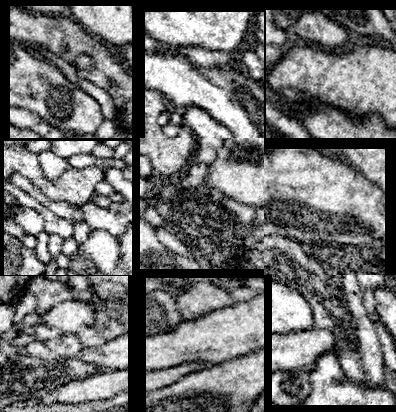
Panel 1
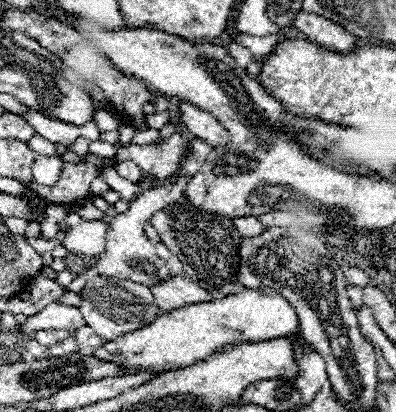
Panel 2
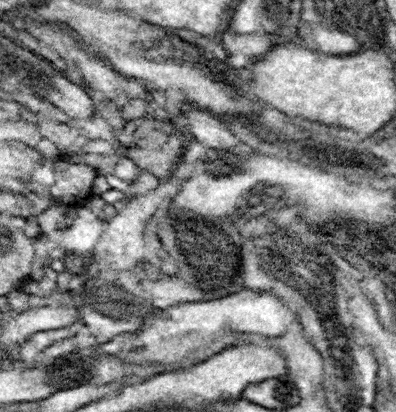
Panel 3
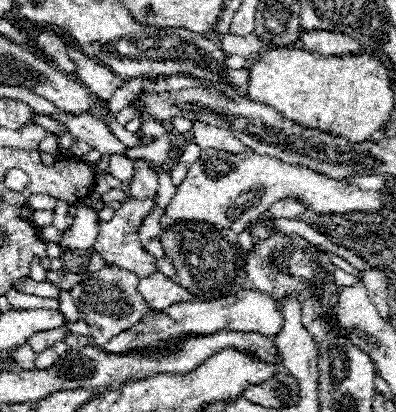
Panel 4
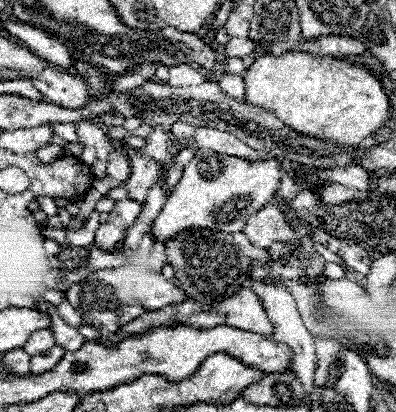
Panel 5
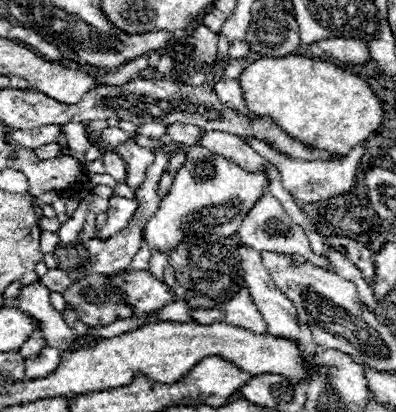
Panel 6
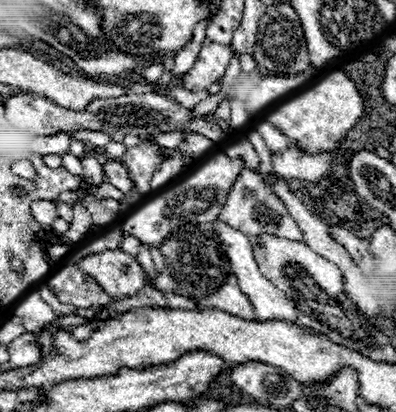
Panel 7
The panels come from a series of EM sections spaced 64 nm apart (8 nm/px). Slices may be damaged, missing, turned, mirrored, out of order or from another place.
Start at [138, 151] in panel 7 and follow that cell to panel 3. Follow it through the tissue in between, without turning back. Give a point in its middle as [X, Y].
[146, 183]

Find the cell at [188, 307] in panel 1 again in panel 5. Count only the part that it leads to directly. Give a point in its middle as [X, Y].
[154, 291]

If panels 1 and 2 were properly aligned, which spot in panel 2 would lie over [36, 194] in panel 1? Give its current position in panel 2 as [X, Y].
[32, 191]

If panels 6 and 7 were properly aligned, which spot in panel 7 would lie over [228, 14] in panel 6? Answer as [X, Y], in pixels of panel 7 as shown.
[237, 26]

